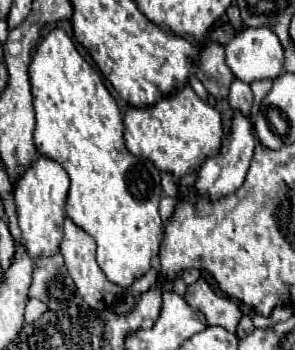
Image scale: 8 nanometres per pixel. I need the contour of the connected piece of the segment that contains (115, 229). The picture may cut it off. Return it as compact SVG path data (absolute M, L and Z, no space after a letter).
M52 29L38 45L30 61L30 83L36 111L34 145L38 153L58 161L70 175L70 191L66 201L68 217L96 239L96 261L104 275L122 287L140 279L148 269L154 255L160 251L164 225L158 215L160 205L160 171L150 159L132 155L124 145L122 113L106 89L102 75L76 51L72 39L62 29Z

